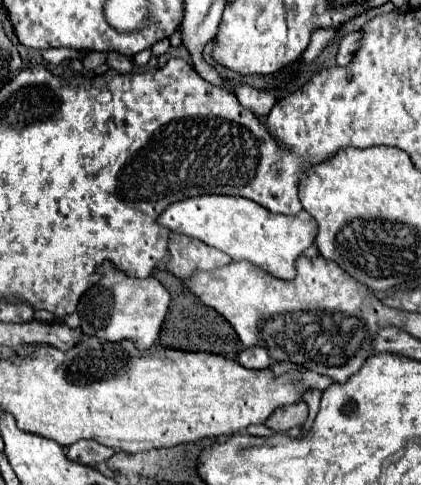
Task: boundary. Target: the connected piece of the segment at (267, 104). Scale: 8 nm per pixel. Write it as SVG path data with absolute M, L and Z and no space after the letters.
M235 83L235 97L239 99L239 103L253 111L255 117L265 123L271 107L275 105L275 93L273 91L257 91L253 87L247 87L247 85L241 85L241 83Z

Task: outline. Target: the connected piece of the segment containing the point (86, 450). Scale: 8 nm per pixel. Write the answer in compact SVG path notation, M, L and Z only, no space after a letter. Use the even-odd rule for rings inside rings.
M79 441L75 445L71 445L67 449L67 455L69 459L75 459L75 461L81 461L85 465L97 465L97 463L103 463L107 461L111 455L115 453L113 447L105 447L97 441Z

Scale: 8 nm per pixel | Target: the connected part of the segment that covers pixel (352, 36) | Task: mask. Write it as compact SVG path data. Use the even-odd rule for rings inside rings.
M353 31L353 33L347 33L343 37L343 57L339 55L337 57L337 63L339 65L349 65L349 61L353 61L353 53L359 51L359 39L361 39L361 31Z

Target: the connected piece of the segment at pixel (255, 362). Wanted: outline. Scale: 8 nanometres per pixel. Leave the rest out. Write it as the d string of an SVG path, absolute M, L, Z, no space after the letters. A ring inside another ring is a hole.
M251 347L251 349L243 349L243 353L237 357L237 361L247 369L267 369L271 359L265 349Z

